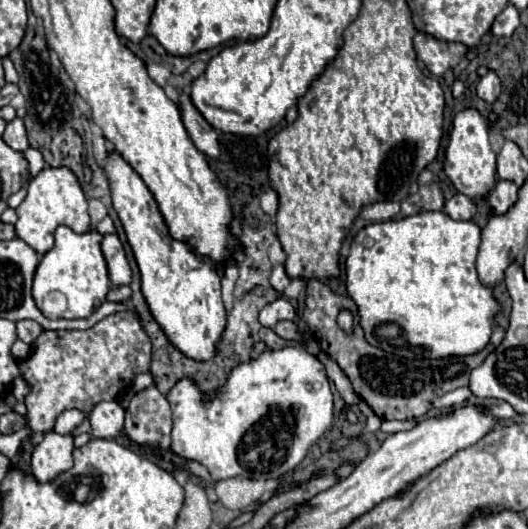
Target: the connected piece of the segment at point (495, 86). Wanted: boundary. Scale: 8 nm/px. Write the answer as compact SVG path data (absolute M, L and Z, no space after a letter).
M489 71L485 77L481 77L479 85L477 85L477 95L485 101L485 103L495 103L497 97L501 93L501 81L497 77L495 71Z

